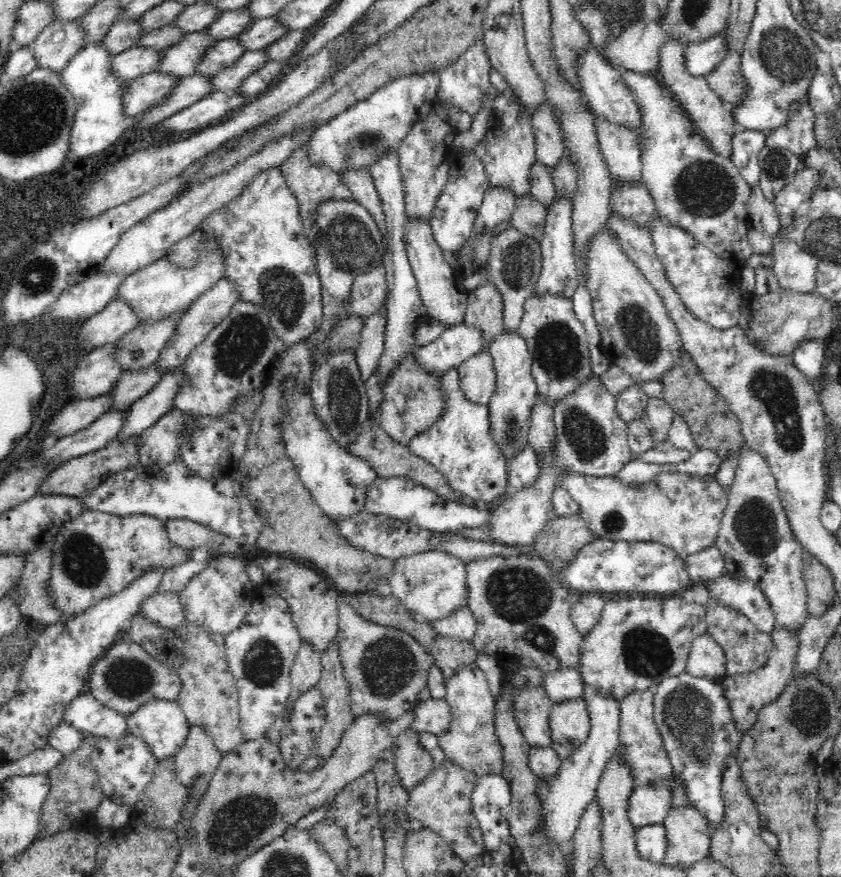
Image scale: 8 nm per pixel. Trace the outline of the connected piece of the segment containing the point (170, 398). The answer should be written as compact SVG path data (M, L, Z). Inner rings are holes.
M181 369L164 373L152 390L144 393L138 402L134 402L126 411L126 422L118 432L118 441L127 442L130 438L139 437L144 430L154 426L160 418L172 410L176 400L179 384L185 379Z

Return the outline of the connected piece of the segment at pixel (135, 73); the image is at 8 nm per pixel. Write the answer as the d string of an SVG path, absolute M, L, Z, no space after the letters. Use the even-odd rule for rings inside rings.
M133 46L112 58L112 75L131 81L144 74L156 72L162 60L160 48Z

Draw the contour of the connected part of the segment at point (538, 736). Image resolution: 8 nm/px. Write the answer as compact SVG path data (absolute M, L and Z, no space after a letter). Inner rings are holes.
M527 687L514 691L514 717L531 748L548 748L551 746L550 713L552 699L540 687Z

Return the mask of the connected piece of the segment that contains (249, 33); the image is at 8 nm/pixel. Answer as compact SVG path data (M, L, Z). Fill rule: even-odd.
M275 16L256 19L235 36L244 50L258 51L266 48L272 41L278 40L288 31L287 26L283 26Z

